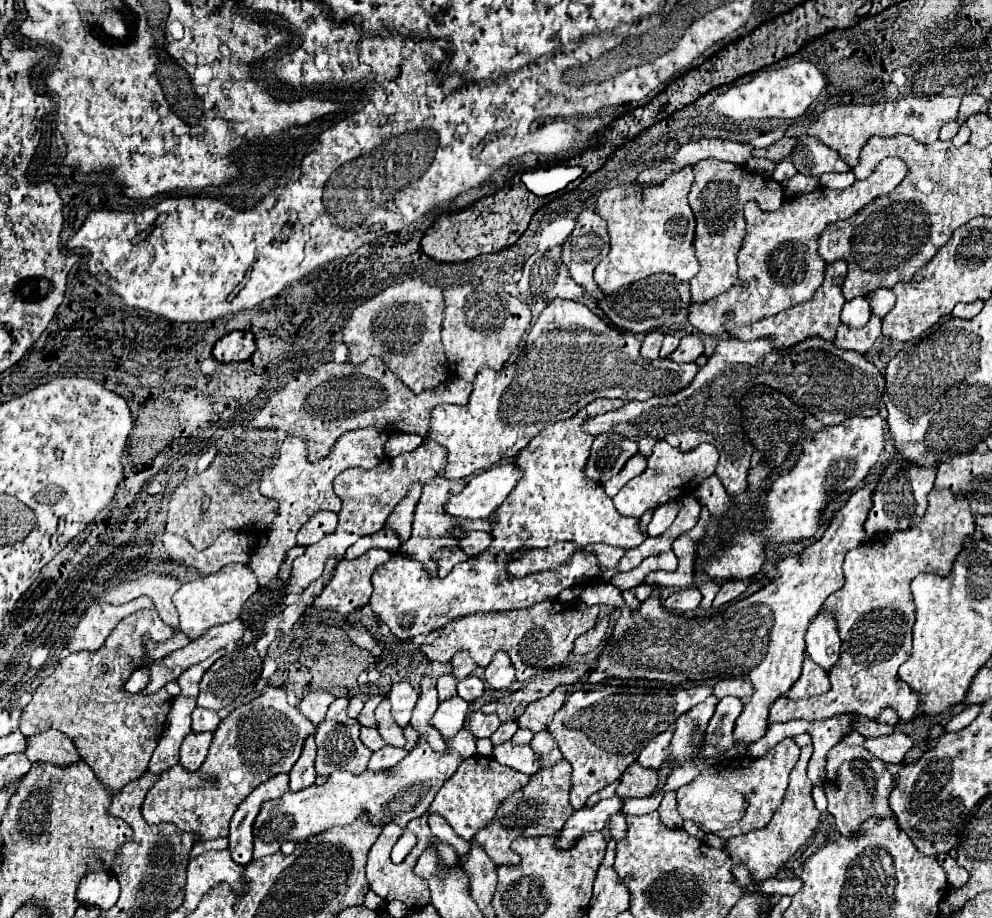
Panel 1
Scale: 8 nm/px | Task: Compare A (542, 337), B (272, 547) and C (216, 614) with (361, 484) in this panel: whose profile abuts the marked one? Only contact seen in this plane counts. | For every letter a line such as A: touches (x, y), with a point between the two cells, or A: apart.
A: touches (446, 452)
B: touches (344, 471)
C: touches (245, 600)

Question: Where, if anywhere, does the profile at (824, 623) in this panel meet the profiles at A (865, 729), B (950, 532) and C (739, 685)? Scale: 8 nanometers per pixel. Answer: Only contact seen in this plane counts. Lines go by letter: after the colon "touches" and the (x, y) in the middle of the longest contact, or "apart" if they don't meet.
A: apart
B: touches (837, 633)
C: apart

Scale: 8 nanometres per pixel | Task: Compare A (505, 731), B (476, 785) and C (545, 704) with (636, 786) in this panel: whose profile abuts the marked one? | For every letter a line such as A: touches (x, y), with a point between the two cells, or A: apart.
A: apart
B: apart
C: apart

